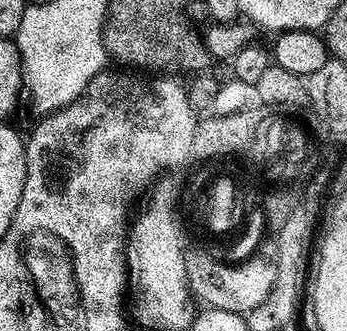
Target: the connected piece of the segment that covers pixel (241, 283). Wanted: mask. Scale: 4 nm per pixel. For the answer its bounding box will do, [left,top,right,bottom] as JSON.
[185,251,276,314]

